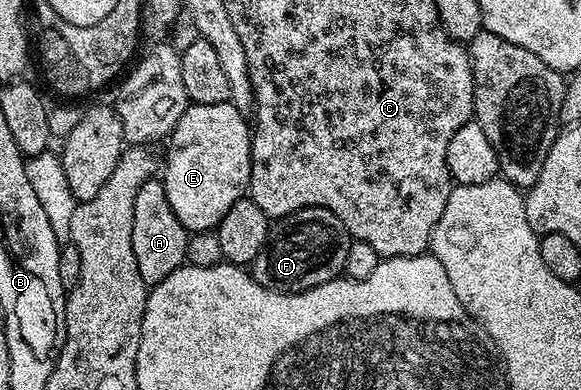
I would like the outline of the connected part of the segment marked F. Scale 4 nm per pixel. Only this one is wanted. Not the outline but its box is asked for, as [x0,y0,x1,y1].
[252,208,351,292]

